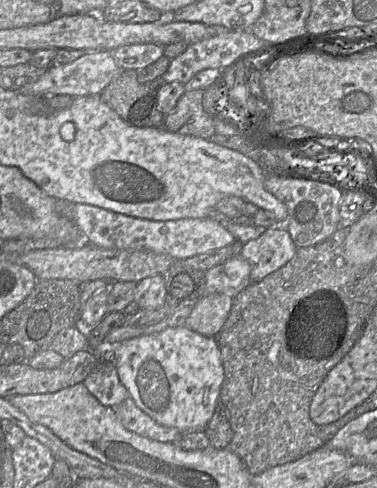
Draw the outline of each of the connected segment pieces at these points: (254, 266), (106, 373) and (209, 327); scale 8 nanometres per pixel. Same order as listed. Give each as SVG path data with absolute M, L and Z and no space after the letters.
M277 227L244 243L240 255L251 266L251 283L257 283L290 261L297 249L287 229Z
M100 360L82 383L102 405L110 408L116 408L129 397L111 360Z
M215 293L200 297L186 320L186 327L206 337L216 337L231 311L233 298Z

